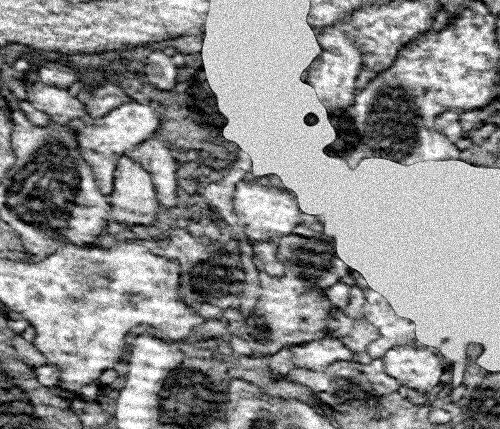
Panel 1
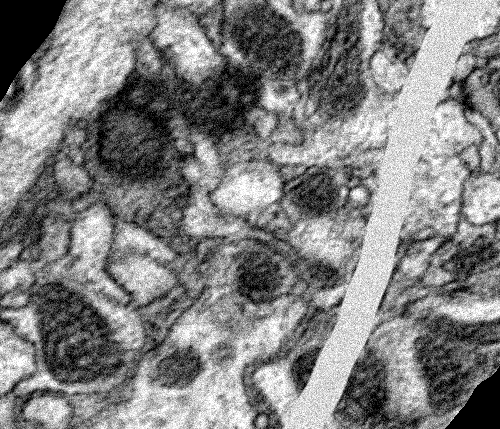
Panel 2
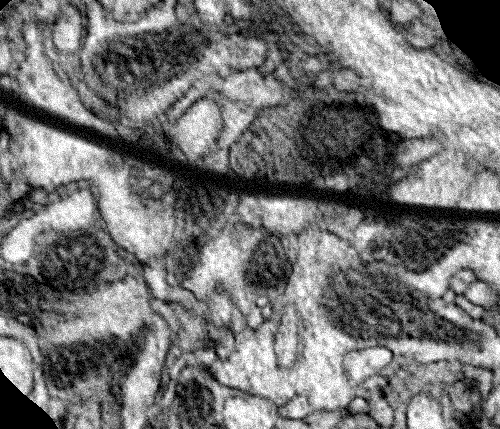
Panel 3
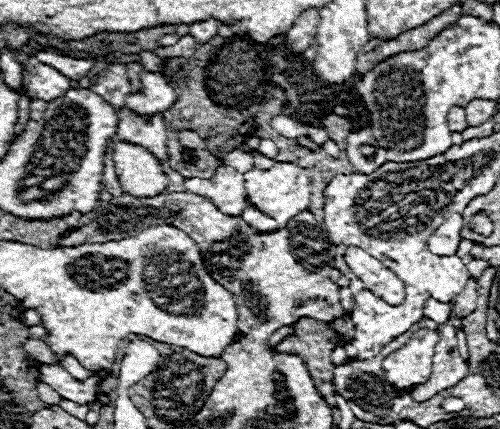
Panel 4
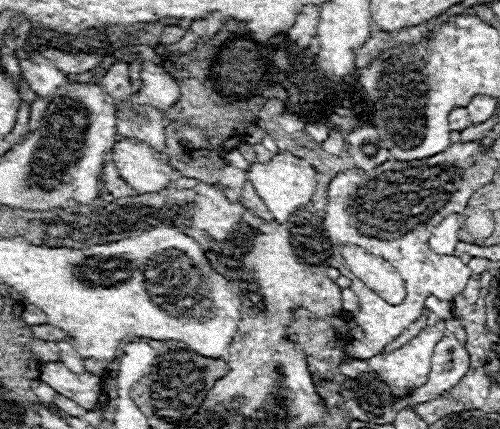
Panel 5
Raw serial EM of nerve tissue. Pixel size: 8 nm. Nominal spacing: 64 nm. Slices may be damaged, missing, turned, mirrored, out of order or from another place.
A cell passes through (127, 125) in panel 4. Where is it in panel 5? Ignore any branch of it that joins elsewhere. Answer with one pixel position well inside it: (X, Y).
(146, 124)

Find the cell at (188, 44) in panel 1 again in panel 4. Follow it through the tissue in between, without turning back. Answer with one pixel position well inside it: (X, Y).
(202, 32)

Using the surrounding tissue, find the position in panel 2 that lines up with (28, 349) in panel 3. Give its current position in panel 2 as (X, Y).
(436, 421)

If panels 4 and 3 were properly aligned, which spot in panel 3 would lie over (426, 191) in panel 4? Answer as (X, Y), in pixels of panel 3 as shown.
(388, 311)

